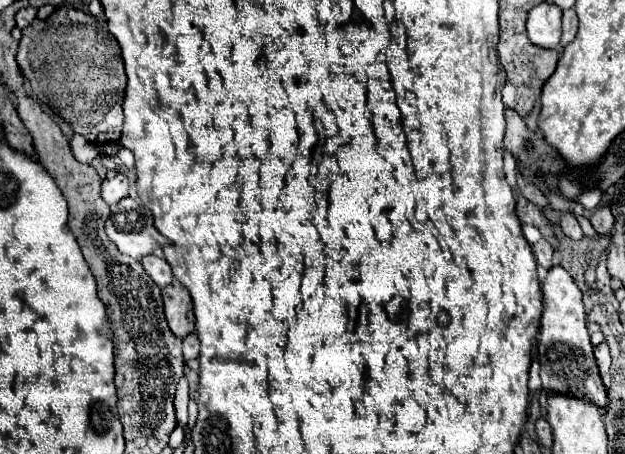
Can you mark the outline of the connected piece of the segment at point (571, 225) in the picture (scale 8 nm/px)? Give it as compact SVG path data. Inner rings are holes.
M565 213L565 215L561 217L561 229L563 229L563 233L565 233L567 237L571 237L571 239L581 239L581 237L583 237L581 227L579 227L577 219L575 219L571 213Z

